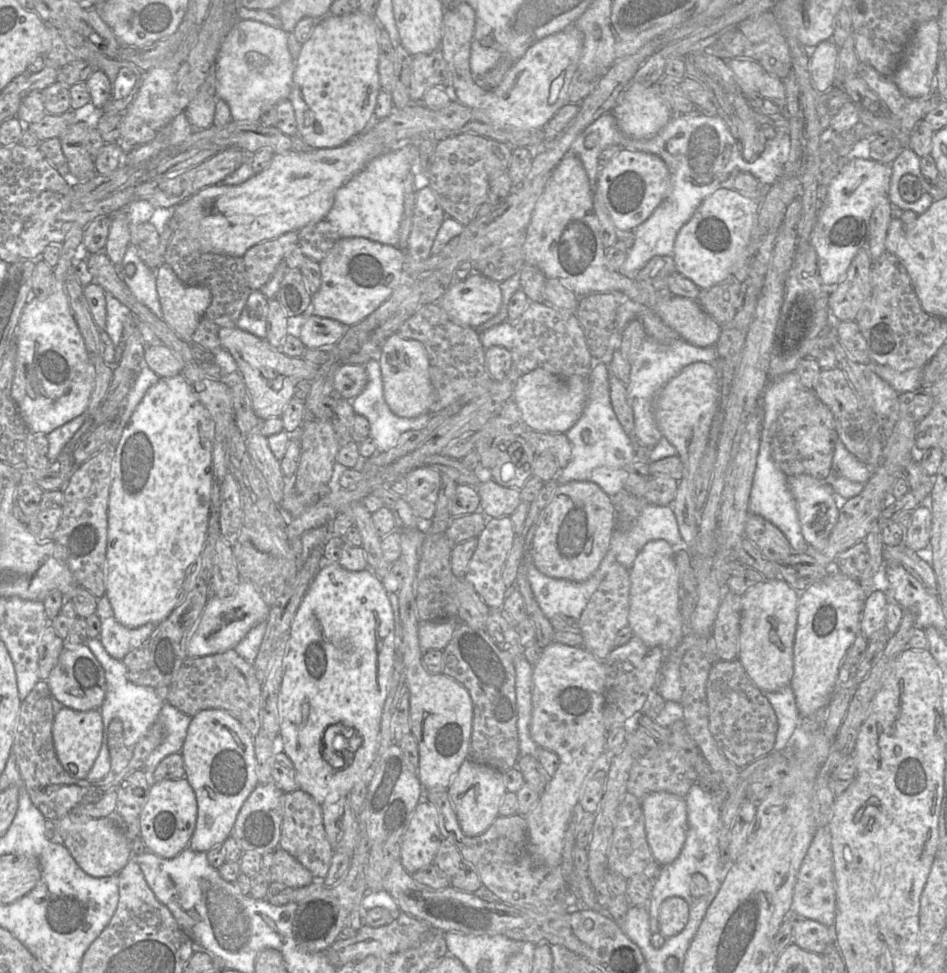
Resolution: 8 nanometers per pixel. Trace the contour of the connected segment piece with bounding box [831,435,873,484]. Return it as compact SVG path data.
M836 435L831 474L865 484L872 473L873 470L852 455Z

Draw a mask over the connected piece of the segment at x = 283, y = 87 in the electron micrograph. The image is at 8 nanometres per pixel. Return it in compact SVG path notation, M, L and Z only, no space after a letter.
M240 20L223 39L216 57L216 97L229 105L232 120L259 121L263 110L289 98L294 69L285 30L254 20Z

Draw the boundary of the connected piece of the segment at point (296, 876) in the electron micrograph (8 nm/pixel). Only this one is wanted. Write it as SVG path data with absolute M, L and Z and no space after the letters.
M278 847L273 854L272 875L275 881L298 888L315 880L311 872L287 851Z

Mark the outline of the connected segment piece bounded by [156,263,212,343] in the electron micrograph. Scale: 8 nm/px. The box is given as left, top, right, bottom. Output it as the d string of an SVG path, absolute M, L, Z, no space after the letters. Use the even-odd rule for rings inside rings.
M166 263L156 270L156 287L162 319L179 338L191 343L199 321L211 303L211 291L205 286L184 285Z

